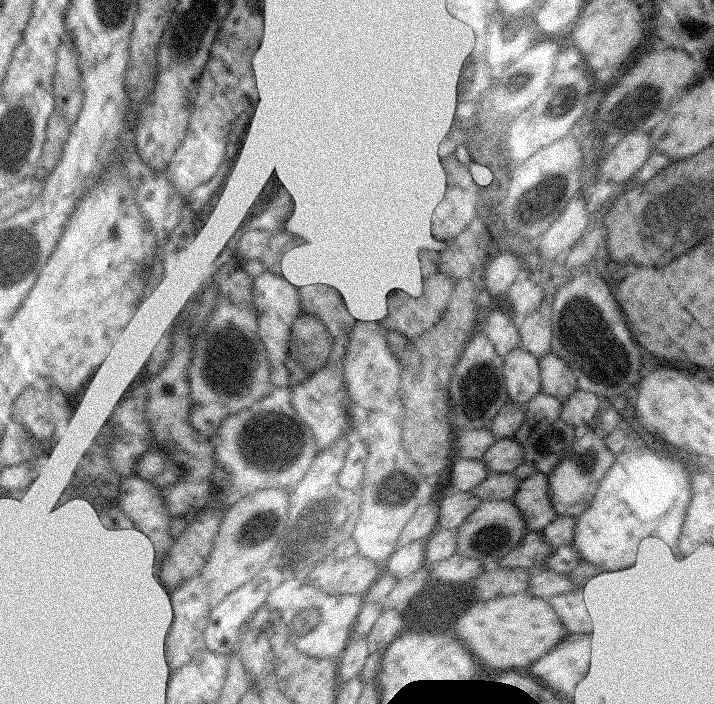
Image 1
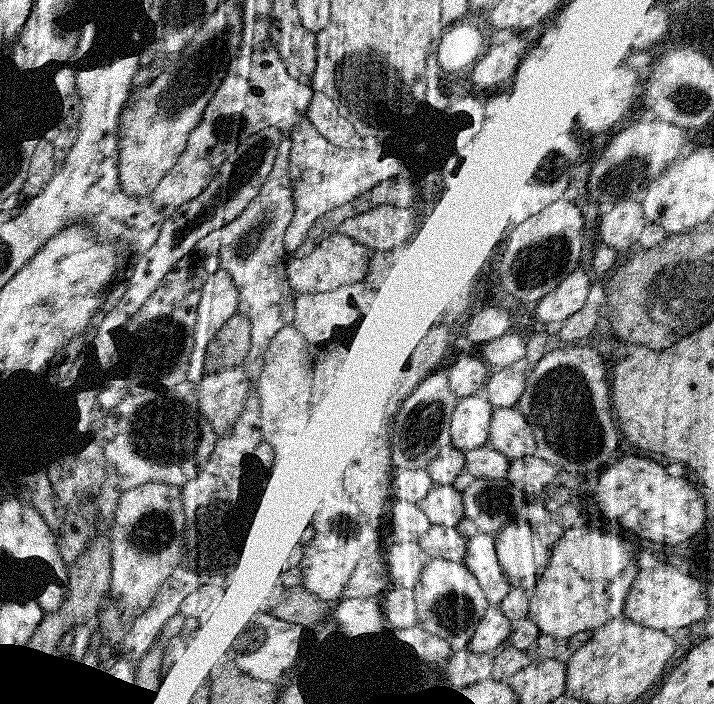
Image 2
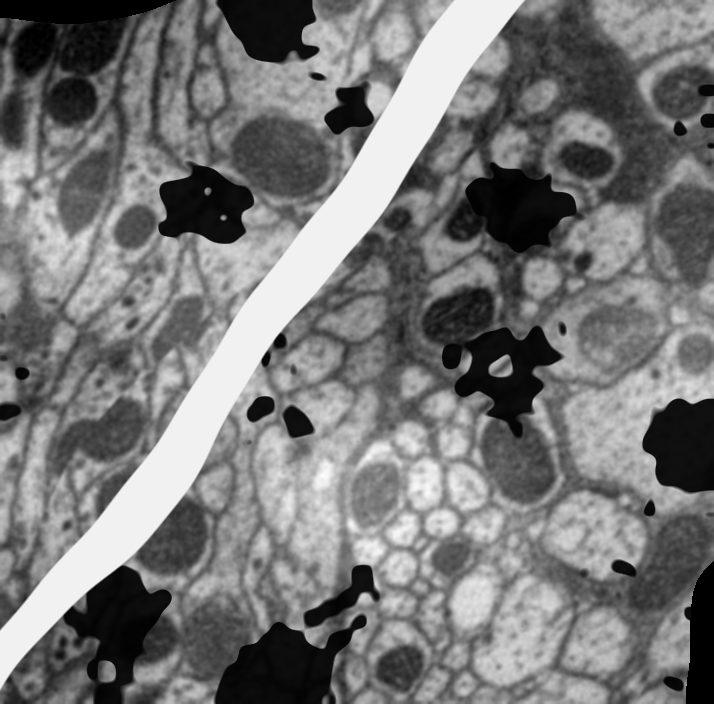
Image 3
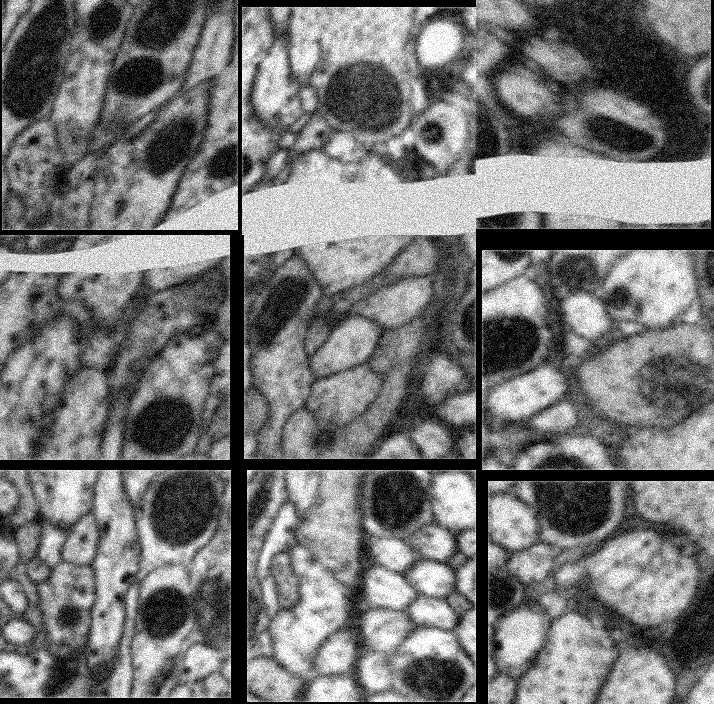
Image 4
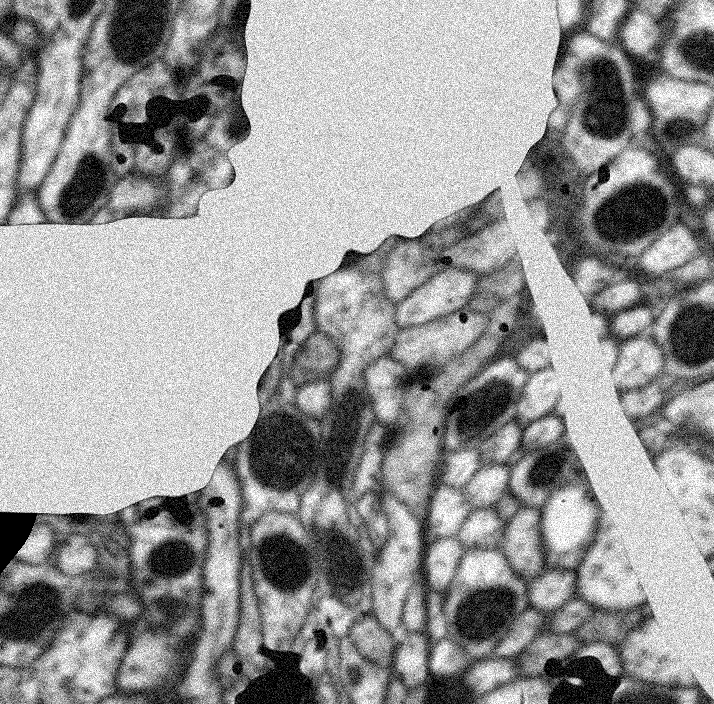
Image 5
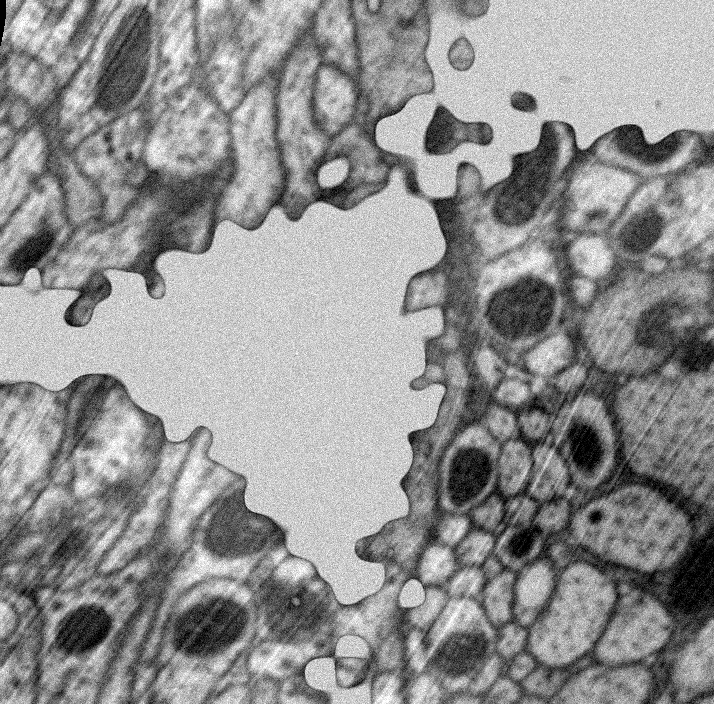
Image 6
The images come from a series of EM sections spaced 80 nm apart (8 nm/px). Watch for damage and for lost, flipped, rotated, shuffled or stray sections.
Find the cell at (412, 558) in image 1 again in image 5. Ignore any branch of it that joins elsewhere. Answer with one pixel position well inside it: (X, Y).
(412, 664)

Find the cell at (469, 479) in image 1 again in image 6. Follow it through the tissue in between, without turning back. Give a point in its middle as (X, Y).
(436, 566)

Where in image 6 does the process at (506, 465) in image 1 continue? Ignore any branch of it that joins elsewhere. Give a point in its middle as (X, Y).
(476, 548)

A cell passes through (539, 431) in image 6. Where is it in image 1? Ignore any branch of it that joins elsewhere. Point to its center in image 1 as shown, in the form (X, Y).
(536, 335)

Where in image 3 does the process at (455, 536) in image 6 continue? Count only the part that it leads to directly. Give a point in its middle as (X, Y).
(367, 552)

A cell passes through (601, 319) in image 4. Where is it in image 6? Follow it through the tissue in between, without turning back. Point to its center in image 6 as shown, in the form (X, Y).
(592, 257)

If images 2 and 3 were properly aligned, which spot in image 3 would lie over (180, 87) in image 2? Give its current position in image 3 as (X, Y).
(79, 184)

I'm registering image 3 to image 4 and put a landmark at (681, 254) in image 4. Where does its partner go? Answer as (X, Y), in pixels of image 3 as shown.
(633, 206)

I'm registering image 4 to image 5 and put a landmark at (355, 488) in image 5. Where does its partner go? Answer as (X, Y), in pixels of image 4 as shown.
(267, 549)

